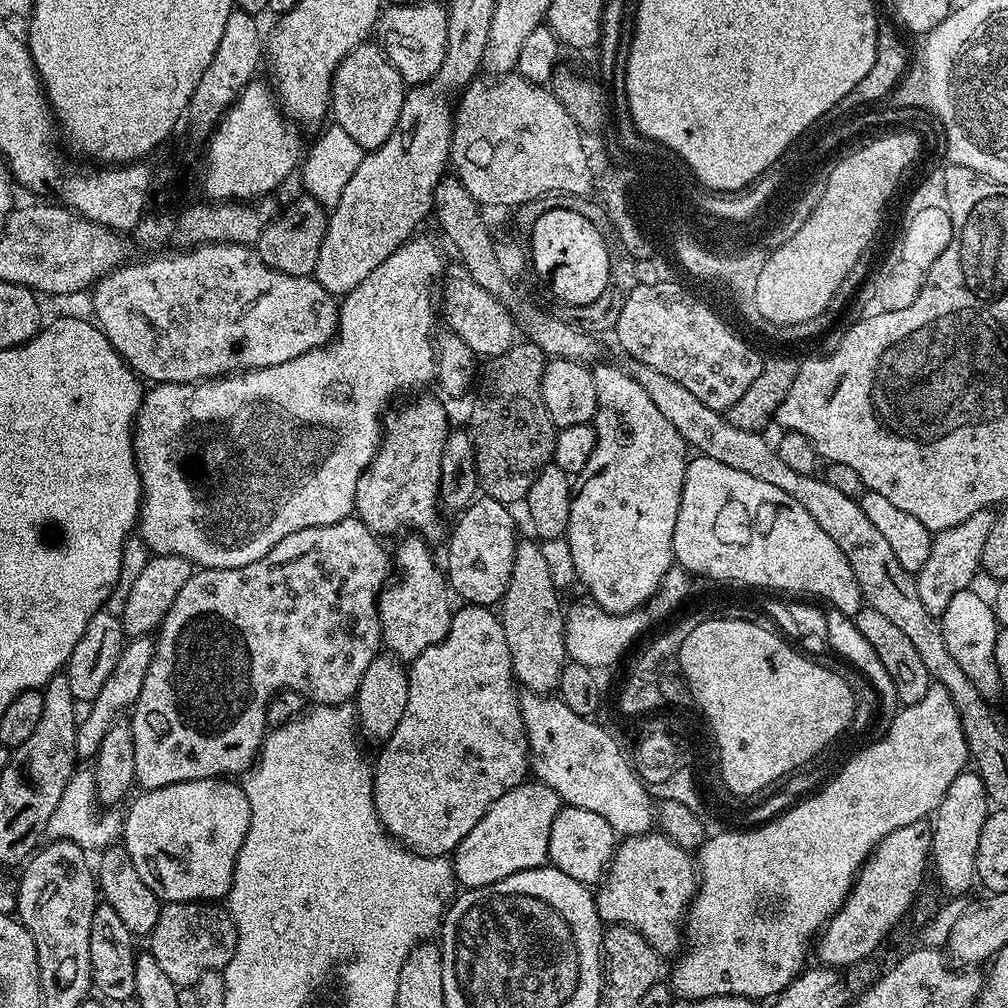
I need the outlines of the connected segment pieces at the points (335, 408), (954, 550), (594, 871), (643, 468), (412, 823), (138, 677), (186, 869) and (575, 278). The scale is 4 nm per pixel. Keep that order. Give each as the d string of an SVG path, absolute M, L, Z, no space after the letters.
M413 235L400 245L382 266L370 270L366 278L354 290L350 290L338 304L338 327L334 339L323 348L312 348L298 358L279 362L268 362L263 366L252 366L247 370L237 370L226 376L202 380L195 384L156 384L145 391L140 409L136 415L132 448L136 451L136 473L140 476L140 519L138 535L149 553L158 556L181 556L197 569L237 568L250 562L258 562L282 538L298 530L314 526L330 526L342 518L353 515L356 507L356 491L360 476L370 466L380 449L382 439L382 420L380 407L388 396L395 392L408 392L420 388L437 379L437 349L434 347L432 327L438 320L438 308L432 305L431 288L445 275L444 256L440 248L428 236Z
M985 510L972 514L966 522L958 522L958 526L950 526L950 530L935 533L930 546L930 555L926 558L926 566L915 573L918 594L922 597L922 606L930 610L937 618L943 617L944 611L950 606L950 598L962 590L972 588L976 572L981 571L980 559L982 546L986 546L986 538L990 534L990 526L994 526L996 512Z
M564 806L554 818L554 826L550 830L548 859L551 867L562 870L562 874L570 874L570 878L592 886L608 871L617 843L618 833L606 818L601 818L594 810Z
M597 363L592 368L592 377L596 383L596 419L594 427L596 430L596 445L586 462L586 466L578 473L579 480L574 488L572 505L570 506L570 522L566 539L569 544L570 554L573 555L575 579L584 583L584 588L589 592L591 603L596 604L602 610L613 612L614 614L626 614L635 612L638 608L643 608L649 600L655 596L660 589L660 583L664 581L664 575L674 567L674 557L672 555L672 543L674 542L674 526L678 522L678 510L682 502L682 486L684 485L684 475L688 469L690 459L690 448L686 444L681 434L662 416L661 411L654 406L648 394L643 390L623 368L615 368L612 364Z
M464 606L464 609L453 611L452 625L446 634L446 638L442 638L442 642L438 642L434 646L430 646L426 650L422 650L422 654L417 660L411 661L408 673L408 697L406 698L406 710L402 713L402 722L398 722L398 726L394 730L394 734L390 734L390 738L384 741L379 749L380 757L374 760L374 775L372 777L372 797L374 798L374 806L376 814L380 819L380 823L384 826L384 831L392 837L398 844L403 844L406 848L411 848L417 852L419 856L443 856L455 853L458 842L462 842L462 838L466 838L466 834L470 834L470 830L474 830L474 826L478 826L478 822L482 818L482 814L486 814L486 810L490 810L490 806L494 802L498 802L498 798L502 798L502 794L506 794L506 790L510 790L514 786L525 783L526 777L530 772L530 753L528 751L528 735L524 732L524 723L522 722L522 714L520 713L520 702L518 699L517 689L512 689L514 685L514 677L512 675L512 659L510 658L510 646L506 646L506 634L502 630L502 622L499 615L491 607L488 606Z
M148 634L131 637L125 643L122 654L118 658L118 666L114 666L114 674L106 678L106 686L102 686L102 690L98 690L96 697L91 700L90 716L76 725L74 752L79 759L81 756L82 759L91 761L95 757L98 746L102 746L102 738L106 738L106 730L110 730L110 726L118 723L121 719L120 712L127 713L135 704L155 649L155 639Z
M213 778L150 788L141 791L128 813L123 813L122 846L130 854L130 862L134 862L134 870L138 870L142 882L146 882L161 901L173 904L220 902L227 897L232 888L238 850L242 850L252 813L243 787L232 782L228 778Z
M548 212L536 223L536 244L530 249L534 272L548 280L554 295L565 305L594 303L604 292L608 259L600 236L592 232L592 224L584 224L573 212Z

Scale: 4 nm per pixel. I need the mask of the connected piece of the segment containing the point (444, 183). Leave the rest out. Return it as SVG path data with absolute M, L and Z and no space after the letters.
M445 176L440 180L438 186L435 188L433 209L434 217L436 216L441 230L446 233L447 238L452 242L453 246L458 249L458 254L464 266L463 271L471 277L476 285L482 286L484 290L503 302L503 305L507 307L511 317L514 318L517 333L523 339L538 346L538 348L542 349L544 354L551 359L572 360L587 364L595 363L599 359L599 357L597 357L600 352L600 346L598 344L599 339L595 335L588 334L573 324L562 322L559 316L554 315L553 313L550 315L540 310L538 305L528 301L527 298L524 297L524 289L531 283L529 277L514 279L507 279L507 277L505 277L503 268L501 268L498 257L496 257L496 240L495 238L492 238L492 234L483 216L480 214L480 212L482 212L481 207L471 198L470 194L457 177Z

